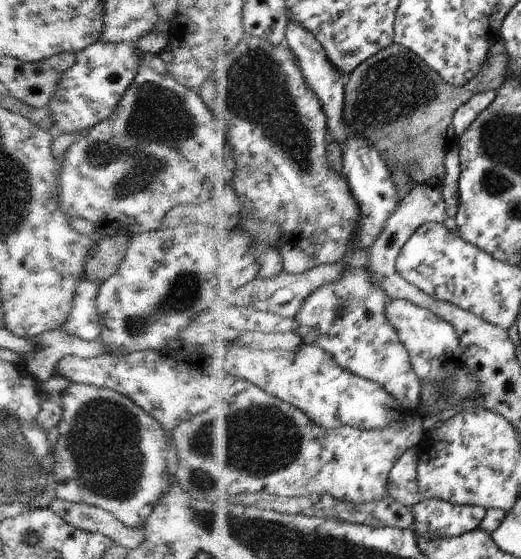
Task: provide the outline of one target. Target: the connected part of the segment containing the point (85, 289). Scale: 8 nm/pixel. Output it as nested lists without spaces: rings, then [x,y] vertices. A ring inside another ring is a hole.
[[[84,278],[76,285],[74,293],[74,307],[70,312],[68,321],[59,327],[63,332],[86,341],[98,340],[102,333],[100,313],[96,309],[96,295],[103,282],[88,281]]]

